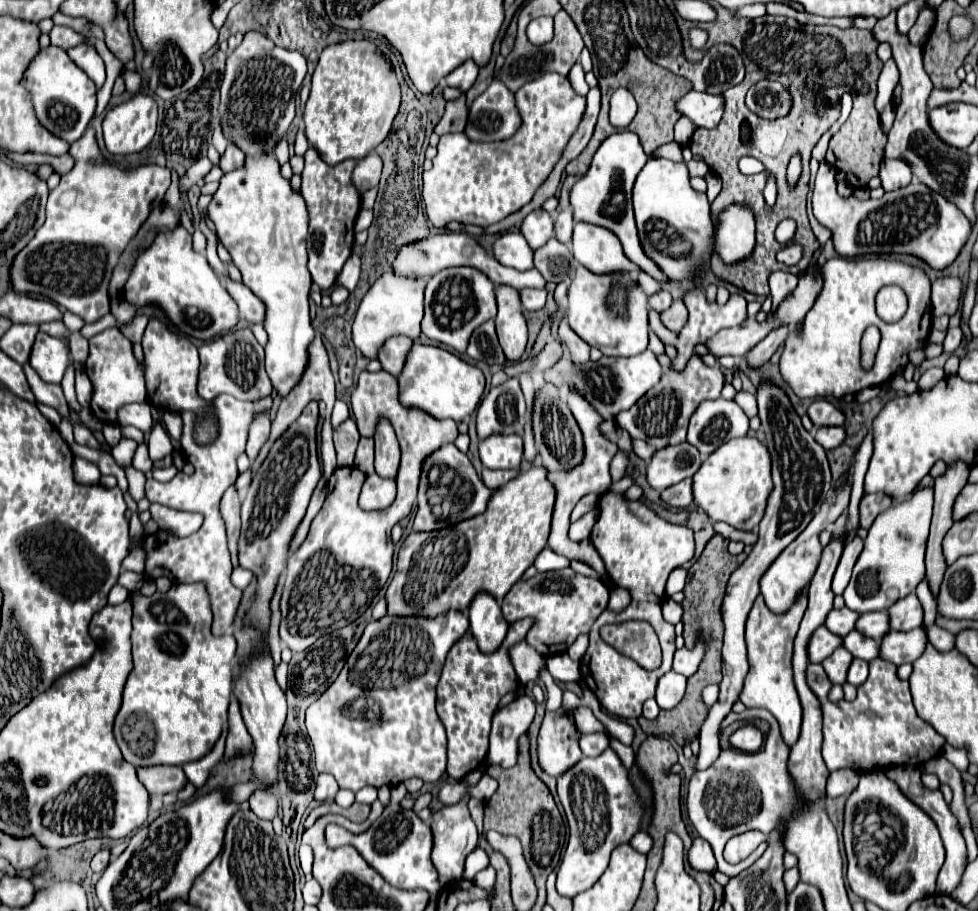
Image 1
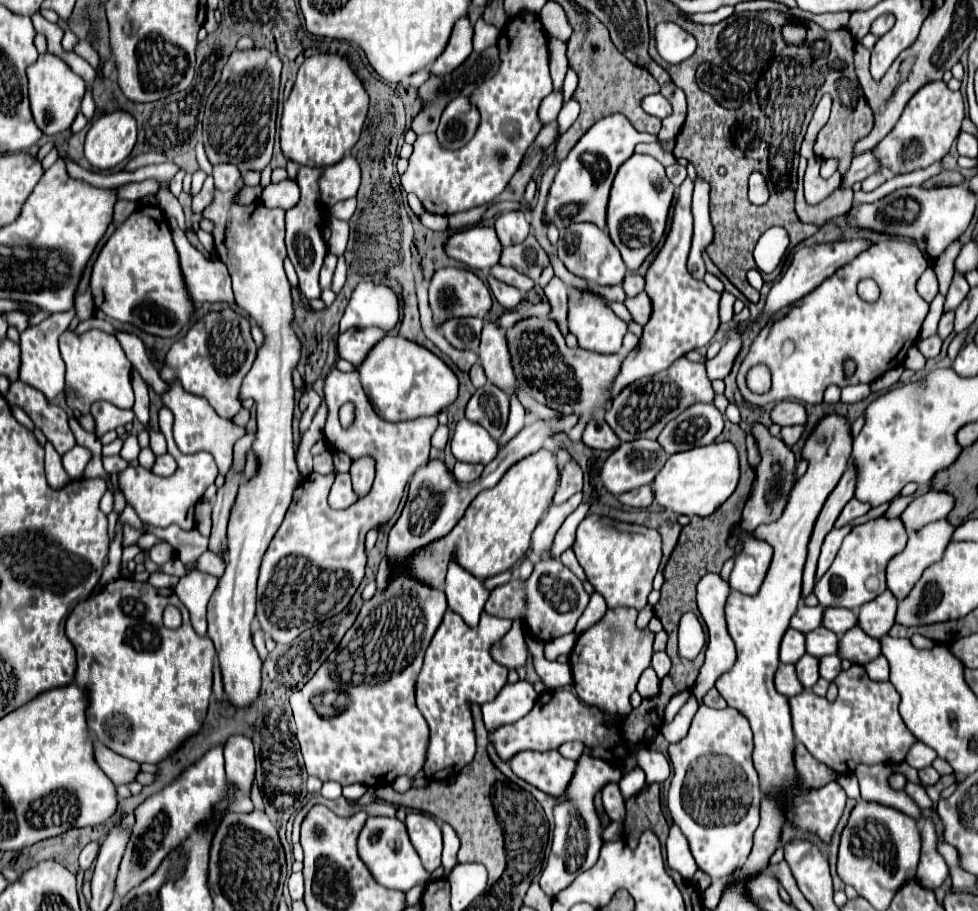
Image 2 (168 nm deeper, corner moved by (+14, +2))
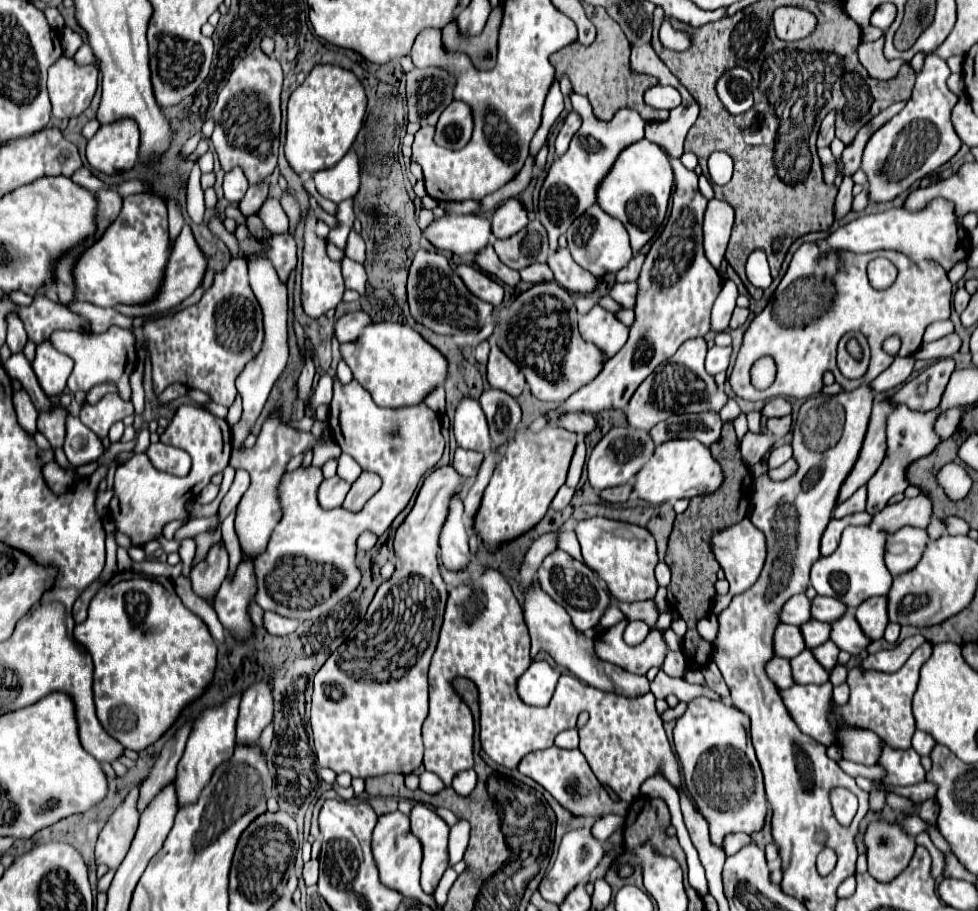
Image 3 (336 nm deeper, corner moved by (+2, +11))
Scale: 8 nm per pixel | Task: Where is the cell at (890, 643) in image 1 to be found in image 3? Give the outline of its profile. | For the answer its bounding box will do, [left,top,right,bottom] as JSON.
[831,611,871,655]

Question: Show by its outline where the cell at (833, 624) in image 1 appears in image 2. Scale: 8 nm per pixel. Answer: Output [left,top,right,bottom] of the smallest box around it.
[789,606,823,634]

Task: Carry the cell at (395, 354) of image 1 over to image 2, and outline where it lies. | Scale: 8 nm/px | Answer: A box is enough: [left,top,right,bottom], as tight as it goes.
[337,328,385,364]

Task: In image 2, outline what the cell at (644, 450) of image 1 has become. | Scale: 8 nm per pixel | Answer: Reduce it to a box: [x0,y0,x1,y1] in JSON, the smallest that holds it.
[581,416,619,450]

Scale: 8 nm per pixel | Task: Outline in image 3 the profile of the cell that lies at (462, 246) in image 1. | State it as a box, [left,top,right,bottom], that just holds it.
[519,263,553,283]

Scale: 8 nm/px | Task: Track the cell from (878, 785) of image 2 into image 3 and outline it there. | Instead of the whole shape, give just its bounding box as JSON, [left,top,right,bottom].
[839,727,883,767]

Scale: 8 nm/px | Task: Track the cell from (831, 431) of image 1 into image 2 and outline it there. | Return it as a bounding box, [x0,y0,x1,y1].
[781,426,803,444]

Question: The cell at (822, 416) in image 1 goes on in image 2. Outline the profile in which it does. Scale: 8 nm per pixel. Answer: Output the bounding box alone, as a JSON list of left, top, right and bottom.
[771,402,807,426]

